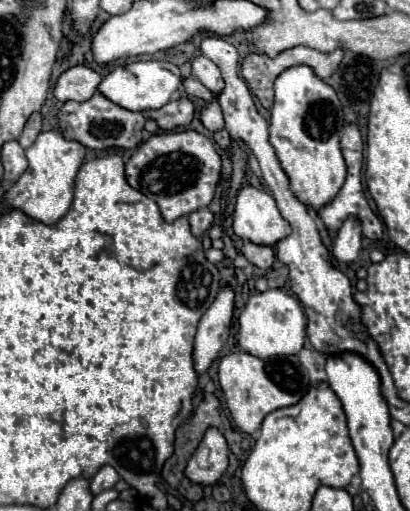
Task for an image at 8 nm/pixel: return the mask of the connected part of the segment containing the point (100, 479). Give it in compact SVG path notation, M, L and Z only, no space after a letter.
M104 465L92 479L90 479L90 491L92 495L98 495L106 489L112 489L118 481L118 473L110 467L110 465Z

